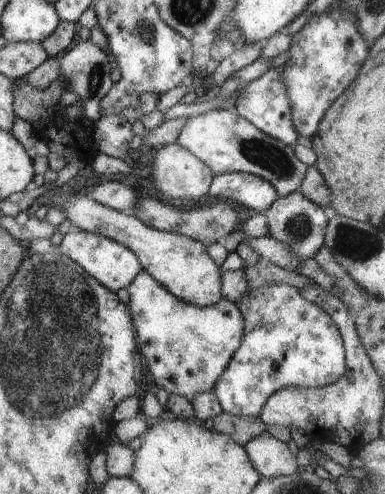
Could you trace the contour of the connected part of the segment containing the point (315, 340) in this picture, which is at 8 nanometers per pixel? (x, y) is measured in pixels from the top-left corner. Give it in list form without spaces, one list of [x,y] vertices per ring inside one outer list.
[[[269,282],[257,288],[248,288],[235,303],[246,328],[240,346],[213,390],[224,413],[256,418],[277,390],[286,387],[325,387],[344,376],[347,367],[345,348],[337,324],[323,308],[303,296],[298,288],[287,283]]]

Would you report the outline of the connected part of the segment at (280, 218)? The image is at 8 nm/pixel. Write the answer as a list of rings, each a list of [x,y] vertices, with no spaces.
[[[300,191],[283,197],[279,196],[272,203],[272,206],[269,206],[263,213],[269,224],[268,235],[283,242],[301,260],[313,258],[325,245],[325,234],[330,213],[314,201],[308,200]]]

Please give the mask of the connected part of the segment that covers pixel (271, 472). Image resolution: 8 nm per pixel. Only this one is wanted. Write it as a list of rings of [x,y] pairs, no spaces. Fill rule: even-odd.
[[[262,434],[249,440],[243,447],[261,476],[274,478],[293,475],[299,469],[296,455],[288,445],[272,435]]]

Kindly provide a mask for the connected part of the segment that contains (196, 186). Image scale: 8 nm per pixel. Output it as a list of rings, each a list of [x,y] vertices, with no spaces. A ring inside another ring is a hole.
[[[178,143],[158,148],[153,160],[151,174],[151,181],[154,180],[155,186],[158,187],[154,188],[155,195],[160,196],[170,205],[171,202],[172,204],[176,202],[176,207],[184,207],[186,204],[198,205],[208,199],[209,188],[215,175],[213,170],[193,152]]]

